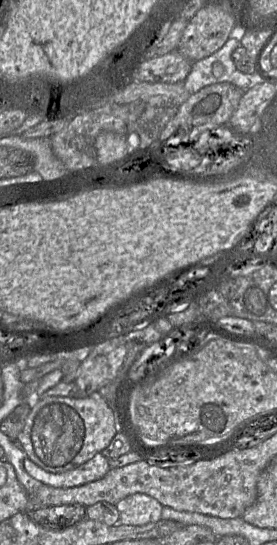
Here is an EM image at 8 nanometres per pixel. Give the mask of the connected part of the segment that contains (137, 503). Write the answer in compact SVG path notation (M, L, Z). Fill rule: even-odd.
M143 493L126 496L116 504L116 508L121 525L142 526L162 519L163 505Z

